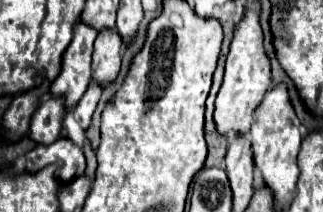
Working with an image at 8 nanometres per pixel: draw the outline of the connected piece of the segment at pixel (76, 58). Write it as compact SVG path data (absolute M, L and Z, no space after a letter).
M82 20L74 24L74 38L62 56L60 74L52 82L50 94L66 96L68 110L74 108L74 104L84 94L84 88L88 88L90 84L94 38L96 38L96 30L90 28L90 24L84 24Z

